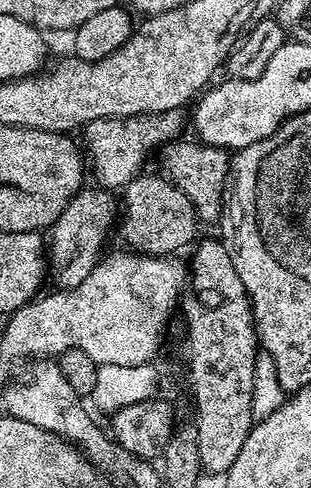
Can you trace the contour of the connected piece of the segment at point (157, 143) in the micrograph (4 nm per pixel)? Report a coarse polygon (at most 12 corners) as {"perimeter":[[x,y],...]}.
{"perimeter":[[180,109],[97,118],[81,144],[100,189],[119,190],[184,134]]}

